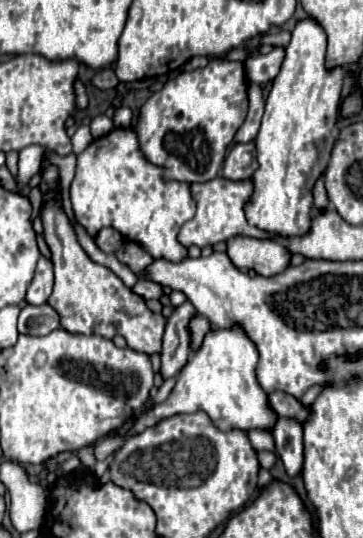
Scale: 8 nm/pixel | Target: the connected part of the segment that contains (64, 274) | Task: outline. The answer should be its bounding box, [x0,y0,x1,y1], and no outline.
[40,167,166,353]

